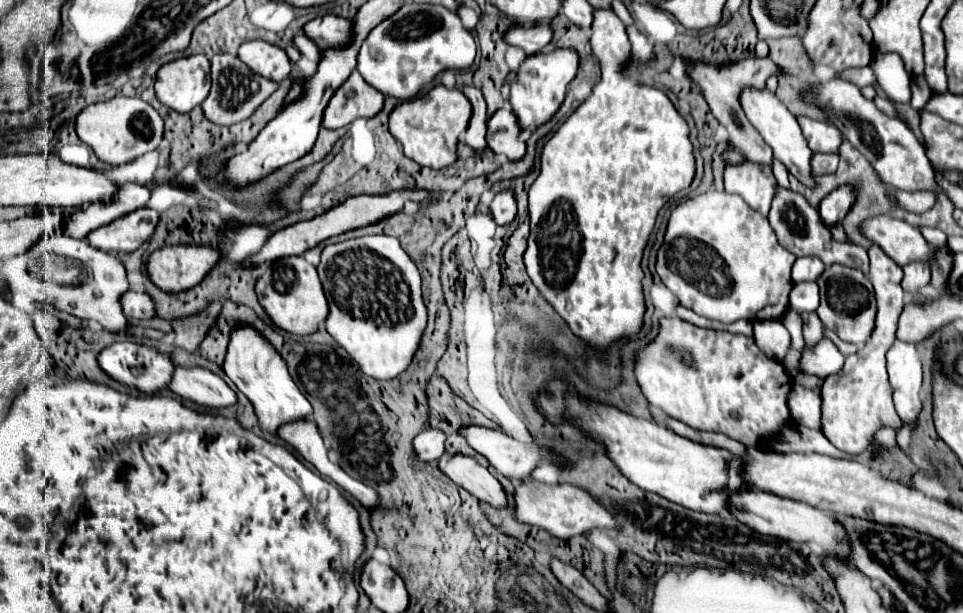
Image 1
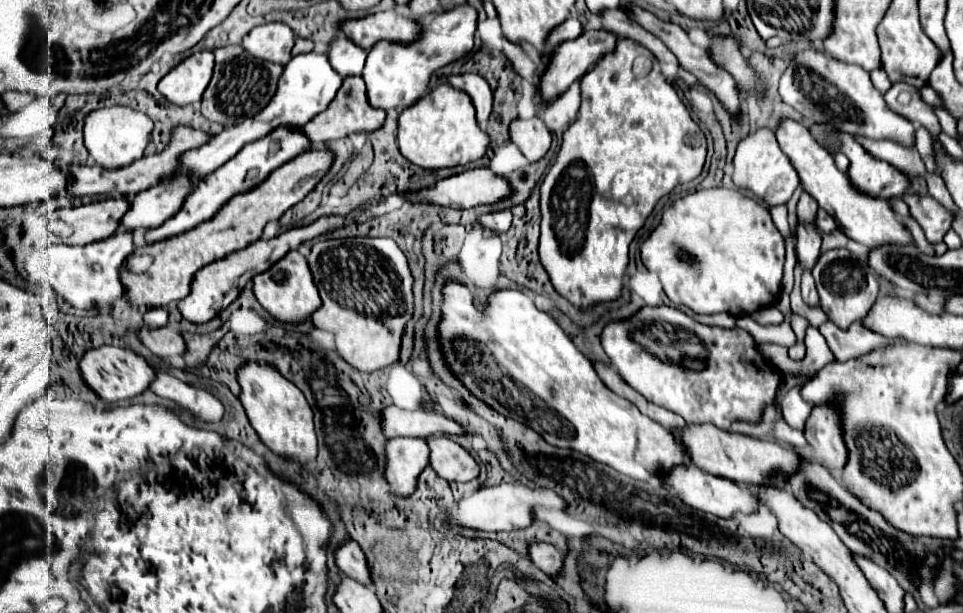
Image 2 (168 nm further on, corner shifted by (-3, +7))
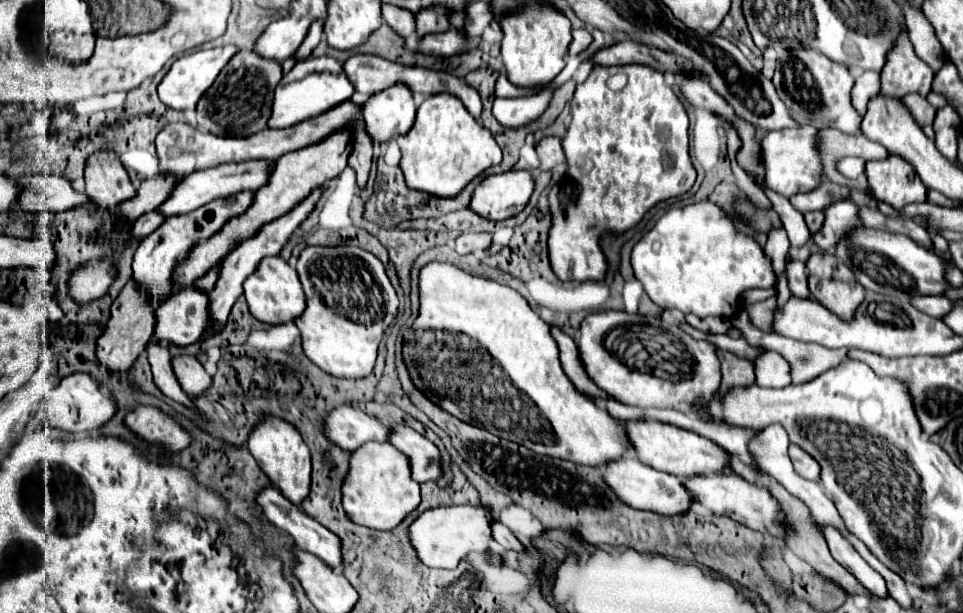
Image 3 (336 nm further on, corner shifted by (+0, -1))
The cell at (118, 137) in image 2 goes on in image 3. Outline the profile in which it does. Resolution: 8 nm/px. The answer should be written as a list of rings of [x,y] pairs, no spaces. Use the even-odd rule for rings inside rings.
[[[101,149],[97,153],[93,153],[89,159],[87,159],[87,167],[85,167],[85,189],[87,189],[87,195],[91,197],[91,201],[97,205],[97,207],[103,207],[103,209],[109,209],[111,213],[115,211],[115,207],[125,201],[125,199],[131,199],[135,195],[135,187],[119,159],[119,155],[113,151],[113,149]]]

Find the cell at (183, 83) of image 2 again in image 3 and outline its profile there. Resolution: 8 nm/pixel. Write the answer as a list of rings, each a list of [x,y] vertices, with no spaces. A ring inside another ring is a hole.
[[[227,45],[227,47],[215,47],[215,49],[205,49],[205,51],[197,51],[191,55],[185,55],[181,59],[177,59],[169,73],[163,77],[161,85],[159,85],[159,99],[177,111],[185,111],[185,109],[195,109],[199,97],[213,85],[215,77],[219,75],[219,71],[223,69],[223,65],[231,59],[231,55],[237,53],[237,47]]]

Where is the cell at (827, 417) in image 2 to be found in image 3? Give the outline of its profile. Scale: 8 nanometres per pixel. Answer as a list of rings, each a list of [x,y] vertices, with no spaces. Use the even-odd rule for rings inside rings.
[[[789,445],[789,457],[791,457],[791,461],[793,461],[795,471],[797,471],[801,477],[819,483],[819,463],[817,463],[811,455],[803,453],[803,449],[799,449],[797,445]]]

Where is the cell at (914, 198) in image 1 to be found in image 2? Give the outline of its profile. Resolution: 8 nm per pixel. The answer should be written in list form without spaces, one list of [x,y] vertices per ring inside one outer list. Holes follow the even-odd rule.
[[[919,127],[915,132],[915,146],[926,166],[927,171],[936,172],[936,161],[934,161],[933,141],[930,133],[924,127]]]

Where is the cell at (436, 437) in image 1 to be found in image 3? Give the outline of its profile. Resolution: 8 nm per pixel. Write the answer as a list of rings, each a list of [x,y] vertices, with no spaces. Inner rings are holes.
[[[367,443],[359,447],[351,457],[349,475],[343,481],[343,507],[355,523],[371,529],[391,531],[413,509],[419,507],[419,483],[411,477],[411,463],[399,449],[389,443]]]

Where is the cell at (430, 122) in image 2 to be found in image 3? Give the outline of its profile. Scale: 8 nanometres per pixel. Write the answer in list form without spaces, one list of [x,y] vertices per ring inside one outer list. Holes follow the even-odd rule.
[[[447,93],[425,99],[417,109],[411,131],[397,137],[397,143],[403,153],[399,165],[407,185],[439,197],[457,195],[473,177],[501,161],[501,149],[493,135],[467,113],[457,97]]]

